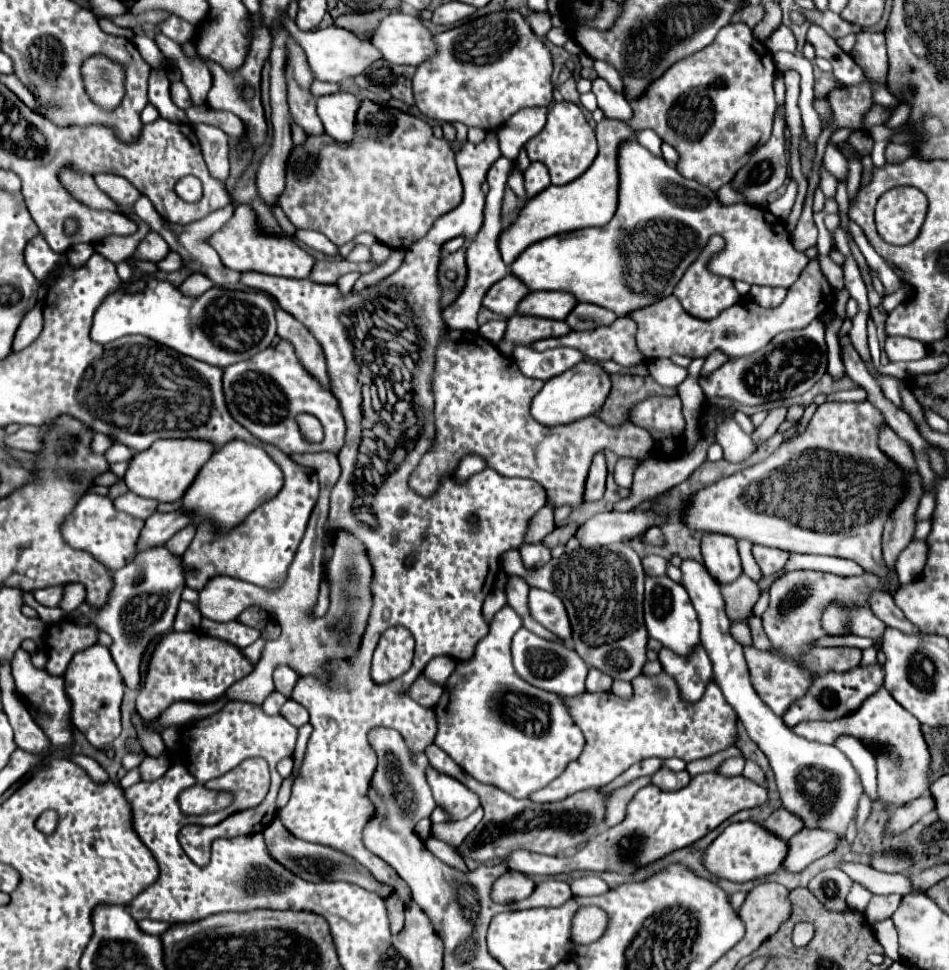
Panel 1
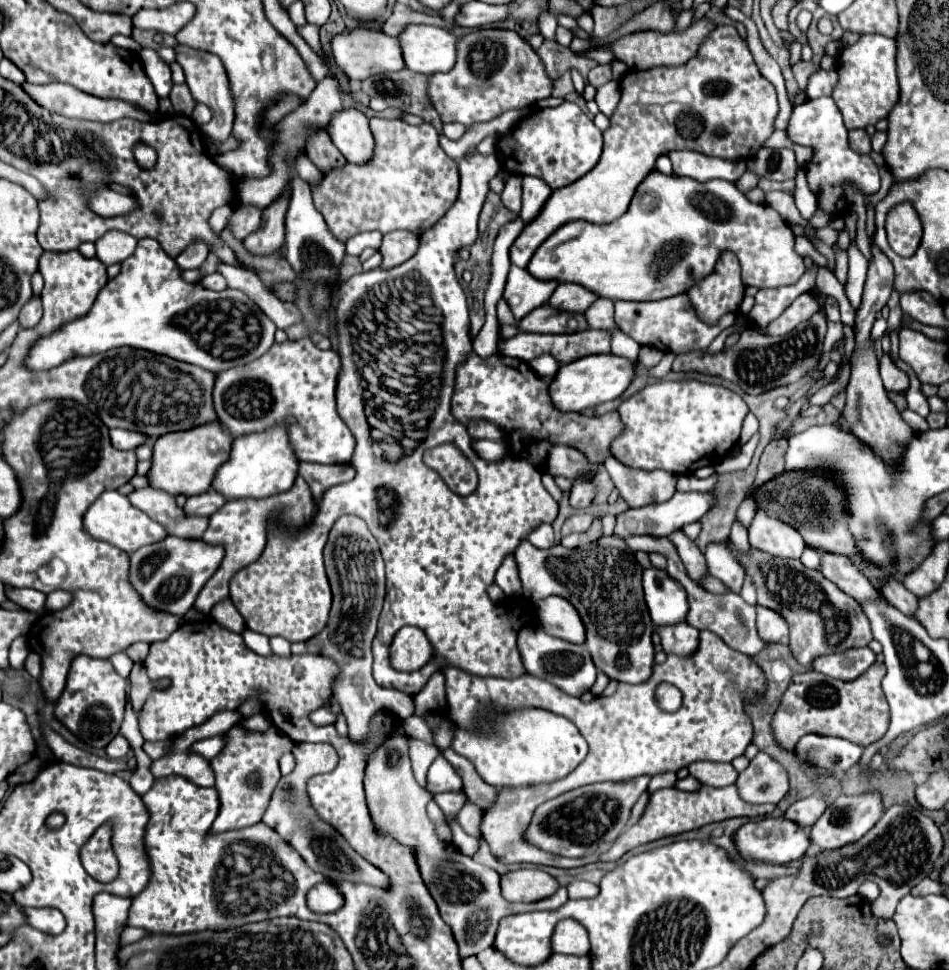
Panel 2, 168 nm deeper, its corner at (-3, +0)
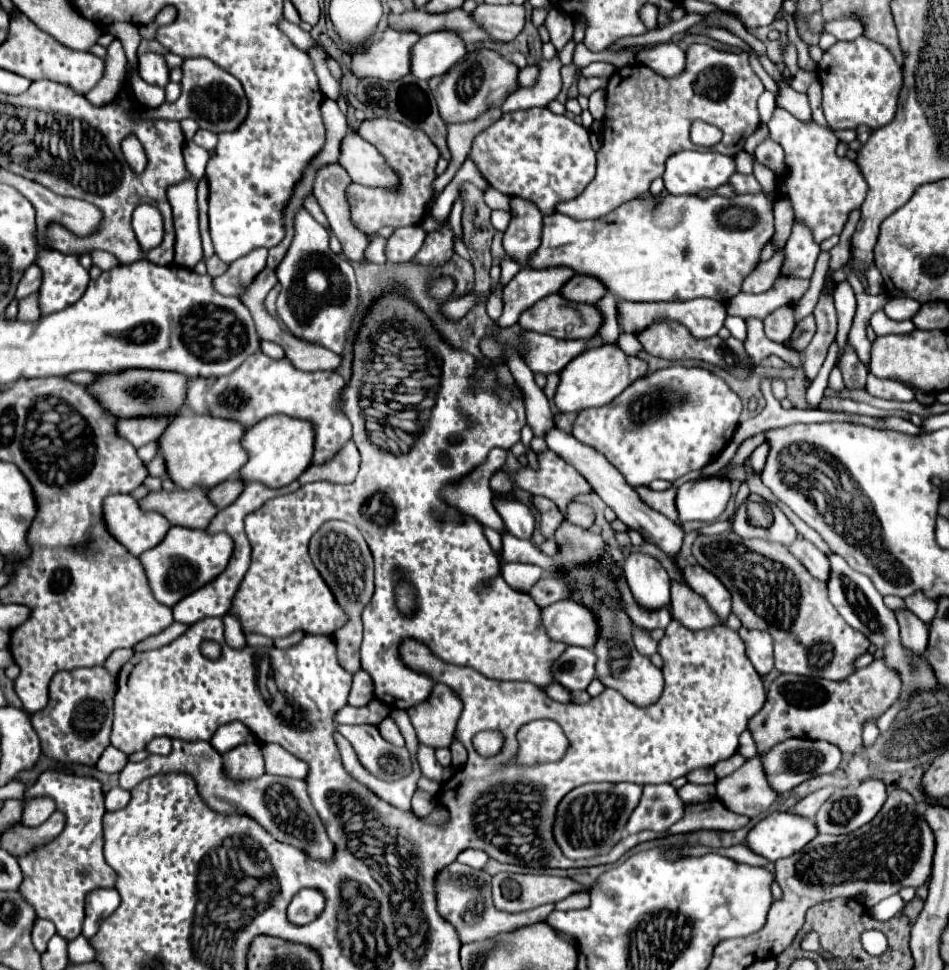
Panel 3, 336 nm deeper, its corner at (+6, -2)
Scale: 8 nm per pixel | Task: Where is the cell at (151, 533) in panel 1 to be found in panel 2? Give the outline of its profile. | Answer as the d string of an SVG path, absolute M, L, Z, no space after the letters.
M209 489L205 493L199 493L199 495L191 495L185 503L185 511L189 515L213 515L217 509L221 509L221 505L225 505L227 499L217 493L215 489Z

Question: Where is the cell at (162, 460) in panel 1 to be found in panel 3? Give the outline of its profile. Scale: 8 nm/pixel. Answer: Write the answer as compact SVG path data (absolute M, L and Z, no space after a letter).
M178 415L158 439L158 449L166 461L168 477L180 489L212 489L214 485L234 477L246 463L248 455L240 447L244 427L226 419L212 419L208 415Z

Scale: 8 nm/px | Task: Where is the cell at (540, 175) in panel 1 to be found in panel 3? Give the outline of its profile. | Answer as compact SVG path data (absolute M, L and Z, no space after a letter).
M510 197L510 213L512 221L504 231L504 251L516 259L522 267L526 267L528 257L538 249L542 235L542 217L532 203L526 199Z

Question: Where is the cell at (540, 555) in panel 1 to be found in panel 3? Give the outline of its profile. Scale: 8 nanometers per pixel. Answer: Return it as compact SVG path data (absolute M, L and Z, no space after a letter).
M496 501L494 503L496 511L502 515L508 531L518 537L518 539L530 539L534 529L536 529L536 521L532 511L518 501Z

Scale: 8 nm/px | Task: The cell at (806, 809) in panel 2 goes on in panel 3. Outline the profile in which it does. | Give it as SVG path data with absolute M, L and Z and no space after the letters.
M824 787L824 789L820 789L820 791L810 793L810 795L808 795L808 797L804 797L802 801L798 801L798 803L796 803L796 807L794 807L792 811L794 811L796 815L806 817L806 819L814 819L816 811L824 805L824 801L832 795L832 791L834 791L834 787Z

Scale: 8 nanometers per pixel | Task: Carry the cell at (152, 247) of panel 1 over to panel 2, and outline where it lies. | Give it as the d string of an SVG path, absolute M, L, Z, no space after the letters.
M141 239L137 243L135 253L121 263L121 271L117 277L109 279L107 285L99 291L93 307L81 319L63 323L55 333L37 339L31 345L29 353L23 359L25 369L29 371L49 371L73 357L89 357L97 353L105 353L115 347L133 347L133 349L147 349L157 355L165 355L183 363L197 365L211 373L221 373L225 369L245 365L263 353L269 351L273 345L275 325L261 313L261 309L241 291L225 289L225 291L209 291L199 287L197 283L187 283L181 277L179 265L165 255L155 239Z

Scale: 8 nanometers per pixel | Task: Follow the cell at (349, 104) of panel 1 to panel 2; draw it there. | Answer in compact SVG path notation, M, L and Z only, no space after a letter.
M343 109L335 113L327 133L349 163L365 165L371 161L375 139L369 129L369 119L359 109Z

